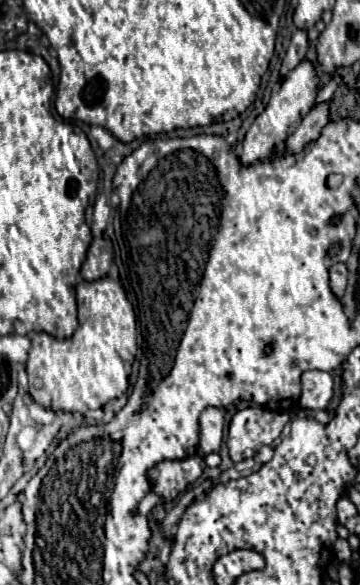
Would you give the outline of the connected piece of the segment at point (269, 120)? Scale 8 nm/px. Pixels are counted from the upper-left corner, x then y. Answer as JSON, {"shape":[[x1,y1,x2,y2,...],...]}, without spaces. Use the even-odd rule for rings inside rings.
{"shape":[[303,59,295,69,289,71,289,75,283,77,283,81,273,89,265,111,253,121,251,129,245,135,243,151,241,151,241,163,243,165,251,165,251,163,257,163,259,159,267,159,271,155,273,147,279,141,283,143,287,139,287,135,291,135,299,127,301,119,315,105,317,87,319,87,319,77,315,73,315,65,311,61,307,61,307,59]]}

